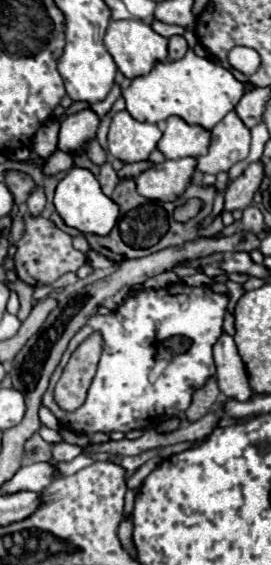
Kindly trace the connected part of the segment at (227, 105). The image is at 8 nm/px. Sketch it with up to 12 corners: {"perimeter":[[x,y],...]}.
{"perimeter":[[194,54],[158,62],[122,90],[138,122],[180,116],[212,130],[246,86]]}

